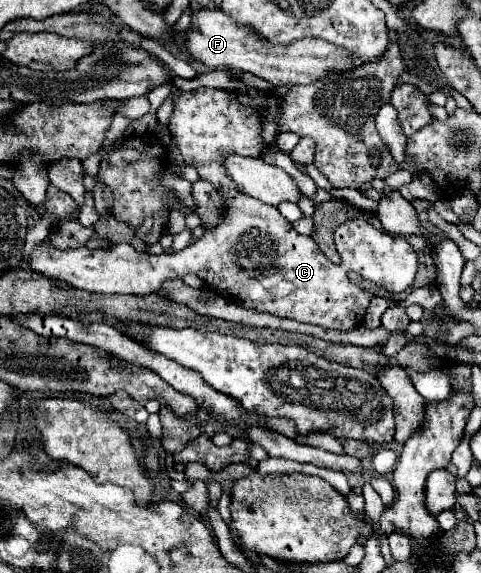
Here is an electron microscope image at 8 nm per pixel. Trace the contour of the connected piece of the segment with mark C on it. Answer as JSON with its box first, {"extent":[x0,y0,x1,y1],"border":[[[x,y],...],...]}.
{"extent":[29,196,371,332],"border":[[[251,196],[231,198],[221,224],[209,228],[197,242],[177,254],[155,256],[137,252],[131,244],[115,244],[109,250],[91,250],[85,246],[57,250],[39,244],[35,246],[29,264],[35,272],[61,278],[75,288],[97,294],[147,296],[161,292],[163,284],[169,280],[195,274],[213,292],[241,308],[341,332],[361,326],[371,300],[369,292],[349,282],[343,266],[325,258],[311,236],[301,236],[275,206],[267,206]]]}

